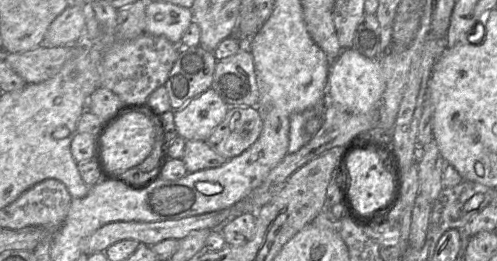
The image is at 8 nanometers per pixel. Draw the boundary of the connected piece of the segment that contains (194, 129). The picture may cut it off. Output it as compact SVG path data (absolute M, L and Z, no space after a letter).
M212 88L208 89L174 111L178 136L186 141L207 141L229 108Z

